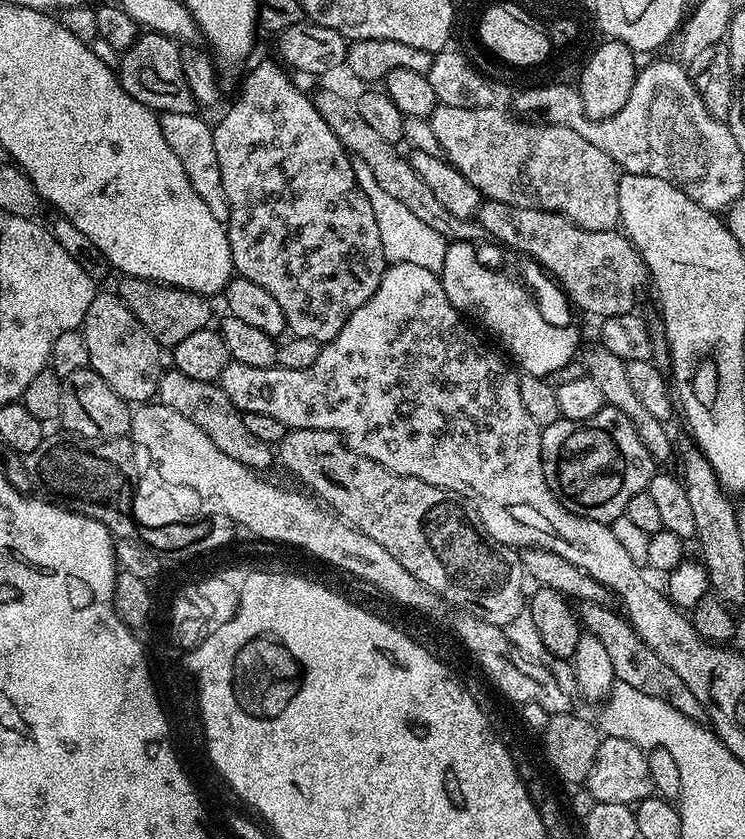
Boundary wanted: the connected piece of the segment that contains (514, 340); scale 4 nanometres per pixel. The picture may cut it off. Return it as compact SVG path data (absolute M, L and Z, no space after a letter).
M466 241L449 243L446 250L446 262L442 262L442 270L438 275L442 282L442 290L446 290L446 298L450 298L450 306L457 308L465 317L473 321L476 319L475 323L481 329L489 328L494 335L500 336L501 342L504 343L503 351L509 357L516 356L515 363L517 365L520 363L527 375L548 378L553 375L551 372L562 371L571 362L572 355L576 352L576 343L580 340L579 334L574 330L575 327L559 328L546 322L546 319L542 318L542 314L539 313L536 300L528 288L515 275L514 277L507 276L504 270L487 268L478 262L476 247L475 243Z

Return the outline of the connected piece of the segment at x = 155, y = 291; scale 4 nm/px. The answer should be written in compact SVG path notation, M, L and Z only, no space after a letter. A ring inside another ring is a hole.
M121 275L120 285L114 288L117 296L146 326L146 330L156 339L156 343L165 349L171 350L178 342L190 338L194 330L202 330L209 327L212 321L212 303L207 296L200 296L196 292L187 292L181 288L172 288L169 284L159 284L146 278L134 278L133 276Z

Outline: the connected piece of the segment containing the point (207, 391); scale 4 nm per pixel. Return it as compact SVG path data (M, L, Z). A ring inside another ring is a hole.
M169 370L160 376L160 385L156 391L159 403L170 406L170 410L178 410L182 418L190 418L222 454L234 458L234 462L242 462L242 466L253 470L264 470L274 464L273 445L261 442L259 438L247 428L244 417L230 402L230 398L220 389L219 383L211 380L199 380L198 378L186 378L186 374Z

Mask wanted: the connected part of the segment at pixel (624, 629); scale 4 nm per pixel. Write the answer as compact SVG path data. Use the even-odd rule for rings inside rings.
M581 603L578 608L578 619L587 635L598 638L598 642L602 642L602 647L606 649L606 654L610 658L610 666L614 666L617 681L641 691L642 694L658 698L659 701L674 707L691 720L703 721L706 714L702 702L691 693L686 682L666 665L654 650L650 650L642 642L627 619L615 607L613 608L608 604Z

